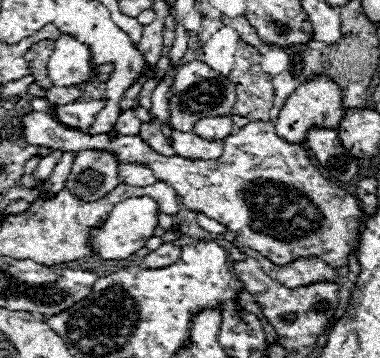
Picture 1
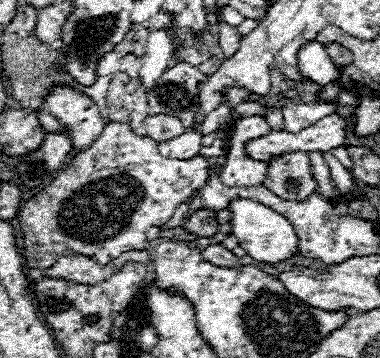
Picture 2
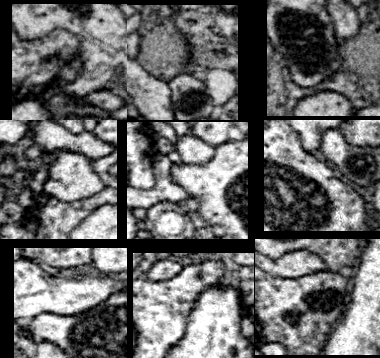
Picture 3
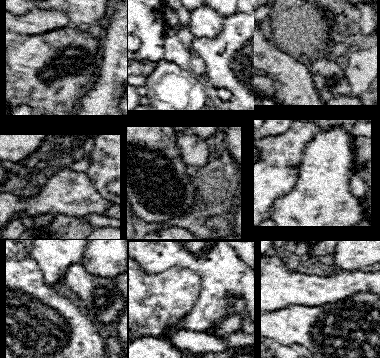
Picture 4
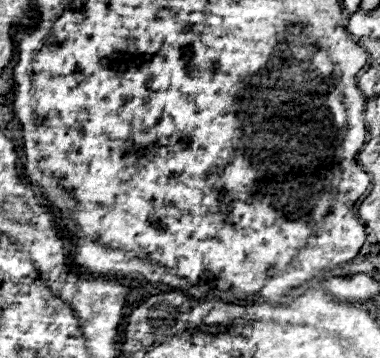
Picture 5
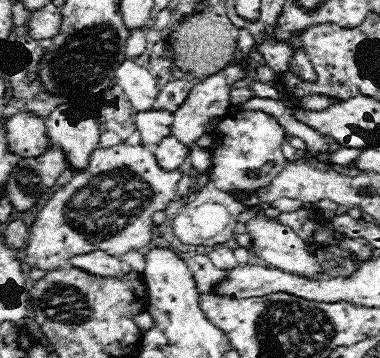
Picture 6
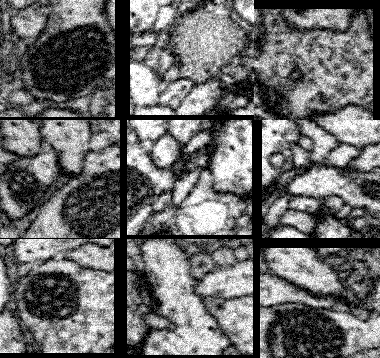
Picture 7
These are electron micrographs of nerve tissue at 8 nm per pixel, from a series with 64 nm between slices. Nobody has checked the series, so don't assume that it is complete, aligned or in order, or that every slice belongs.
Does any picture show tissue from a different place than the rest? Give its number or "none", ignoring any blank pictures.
5

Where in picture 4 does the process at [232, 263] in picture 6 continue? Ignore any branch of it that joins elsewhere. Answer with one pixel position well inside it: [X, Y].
[276, 125]

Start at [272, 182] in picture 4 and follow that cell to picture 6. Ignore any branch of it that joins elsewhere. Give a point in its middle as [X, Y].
[283, 333]

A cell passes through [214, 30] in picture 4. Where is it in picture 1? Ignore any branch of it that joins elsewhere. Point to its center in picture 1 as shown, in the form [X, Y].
[189, 146]

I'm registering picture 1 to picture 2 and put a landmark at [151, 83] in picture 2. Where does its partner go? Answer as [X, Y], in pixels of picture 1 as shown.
[228, 83]

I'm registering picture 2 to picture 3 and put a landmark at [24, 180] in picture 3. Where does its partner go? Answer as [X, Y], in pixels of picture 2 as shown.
[345, 180]

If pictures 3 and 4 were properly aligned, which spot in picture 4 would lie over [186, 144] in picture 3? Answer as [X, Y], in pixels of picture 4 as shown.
[193, 13]

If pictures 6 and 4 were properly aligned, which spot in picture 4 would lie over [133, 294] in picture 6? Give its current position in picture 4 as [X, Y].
[364, 162]

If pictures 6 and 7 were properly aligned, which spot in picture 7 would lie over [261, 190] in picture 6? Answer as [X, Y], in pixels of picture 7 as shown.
[269, 188]

